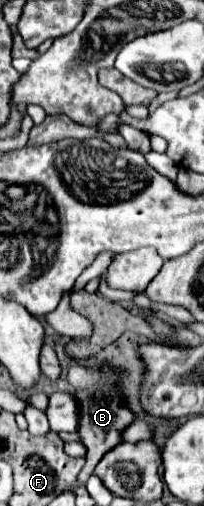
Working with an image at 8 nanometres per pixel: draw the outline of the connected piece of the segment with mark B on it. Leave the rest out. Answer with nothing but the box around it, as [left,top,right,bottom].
[68,360,134,482]

